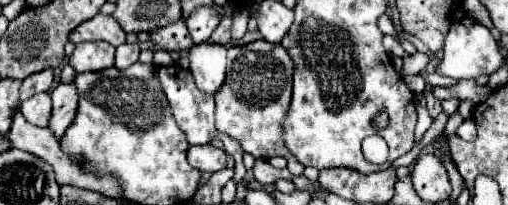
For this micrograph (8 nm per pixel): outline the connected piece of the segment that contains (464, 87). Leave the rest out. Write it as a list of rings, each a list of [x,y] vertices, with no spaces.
[[[460,80],[458,84],[454,84],[450,88],[434,88],[432,92],[440,100],[458,98],[458,100],[470,100],[474,104],[480,104],[480,102],[484,102],[484,98],[488,98],[490,88],[480,86],[476,80]]]

